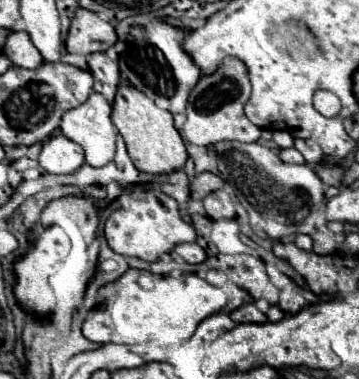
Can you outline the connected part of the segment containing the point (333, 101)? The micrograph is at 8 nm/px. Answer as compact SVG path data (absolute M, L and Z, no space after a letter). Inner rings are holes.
M325 90L315 92L313 104L317 111L327 117L336 116L341 110L341 102L338 97Z

